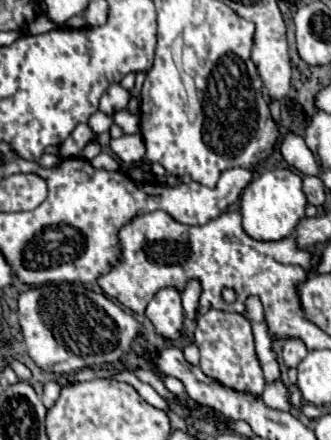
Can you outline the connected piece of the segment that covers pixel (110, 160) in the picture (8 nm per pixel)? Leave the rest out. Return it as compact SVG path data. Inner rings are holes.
M100 153L98 157L94 157L94 167L96 169L118 169L118 161L112 157L112 155L106 155L106 153Z

